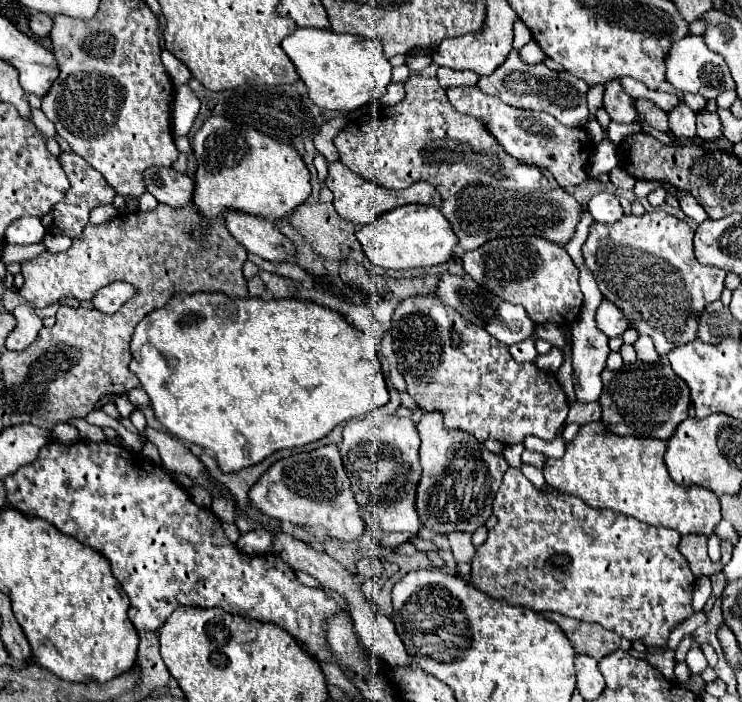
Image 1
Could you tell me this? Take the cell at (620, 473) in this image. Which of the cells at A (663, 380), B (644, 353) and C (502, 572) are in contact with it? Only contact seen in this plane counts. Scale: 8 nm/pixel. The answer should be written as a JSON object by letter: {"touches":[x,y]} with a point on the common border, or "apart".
{"A":{"touches":[630,435]},"B":"apart","C":{"touches":[613,510]}}

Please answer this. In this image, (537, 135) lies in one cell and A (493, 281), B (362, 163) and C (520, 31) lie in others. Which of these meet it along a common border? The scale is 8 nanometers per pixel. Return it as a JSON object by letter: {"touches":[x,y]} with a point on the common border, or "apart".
{"A":"apart","B":{"touches":[483,126]},"C":"apart"}

